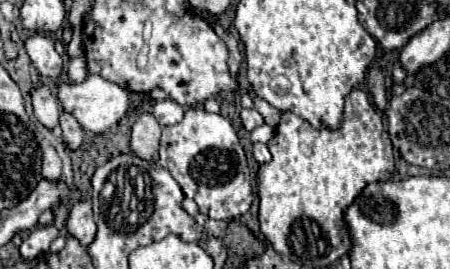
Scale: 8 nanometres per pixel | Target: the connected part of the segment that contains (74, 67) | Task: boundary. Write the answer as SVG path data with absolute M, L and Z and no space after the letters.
M77 57L77 59L69 61L67 77L69 77L69 83L81 83L87 77L85 75L85 61L83 61L83 57Z

